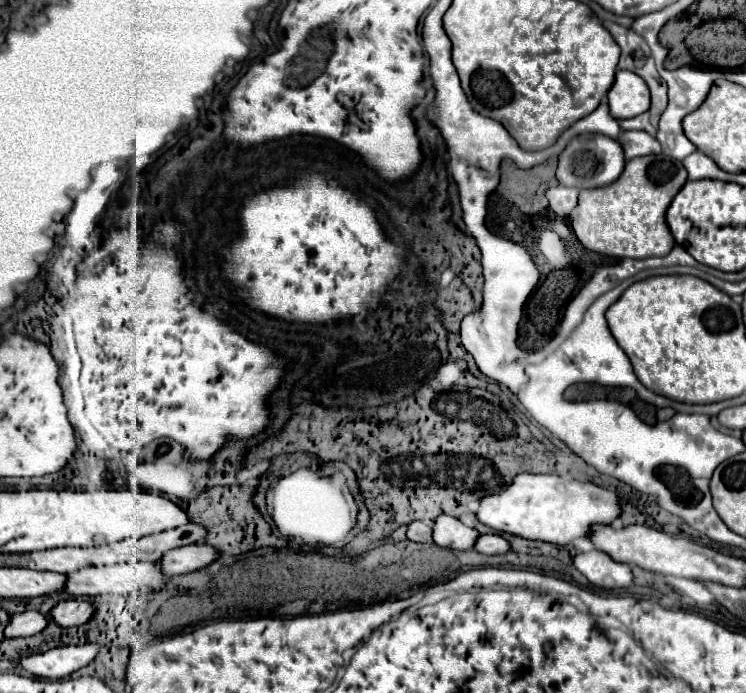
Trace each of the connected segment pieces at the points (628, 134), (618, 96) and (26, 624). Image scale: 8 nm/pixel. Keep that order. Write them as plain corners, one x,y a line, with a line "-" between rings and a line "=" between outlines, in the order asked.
622,131
618,141
624,149
626,159
660,153
660,143
656,141
656,137
648,135
646,131
=
618,71
612,89
608,91
610,113
616,119
636,117
650,107
648,85
632,71
=
38,611
14,613
10,617
12,621
8,621
8,629
4,629
4,637
28,637
40,633
48,625
48,617
40,615

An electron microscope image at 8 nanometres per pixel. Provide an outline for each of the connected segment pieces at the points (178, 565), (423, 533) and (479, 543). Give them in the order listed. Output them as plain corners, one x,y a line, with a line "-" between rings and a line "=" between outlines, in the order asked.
196,543
196,545
186,545
180,549
170,549
168,553
164,553
164,557
160,557
158,567
164,575
172,577
172,575
182,575
182,573
202,569
216,559
218,559
216,549
204,543
=
412,521
408,525
406,537
410,541
418,541
418,543
432,543
432,533
430,533
430,525
426,521
=
480,535
476,539
474,551
482,553
482,555
500,555
500,553
510,551
510,545
500,535

